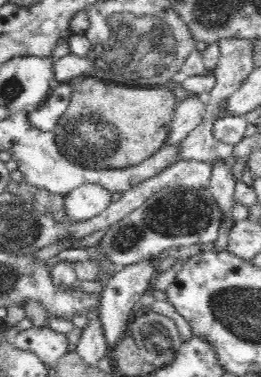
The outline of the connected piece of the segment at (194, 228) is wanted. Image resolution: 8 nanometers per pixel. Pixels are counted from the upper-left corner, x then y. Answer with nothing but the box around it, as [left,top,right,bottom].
[46,186,221,269]

